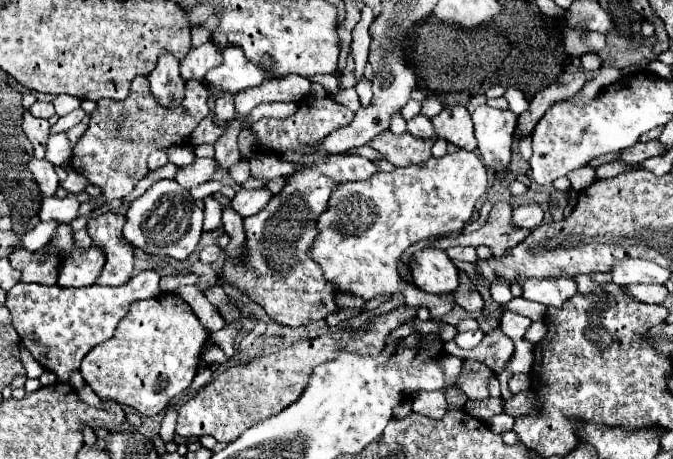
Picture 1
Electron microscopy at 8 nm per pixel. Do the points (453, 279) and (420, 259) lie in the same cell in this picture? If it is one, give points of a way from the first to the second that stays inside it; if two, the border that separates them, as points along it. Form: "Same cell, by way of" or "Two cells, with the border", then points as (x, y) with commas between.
Same cell, by way of (438, 274)

